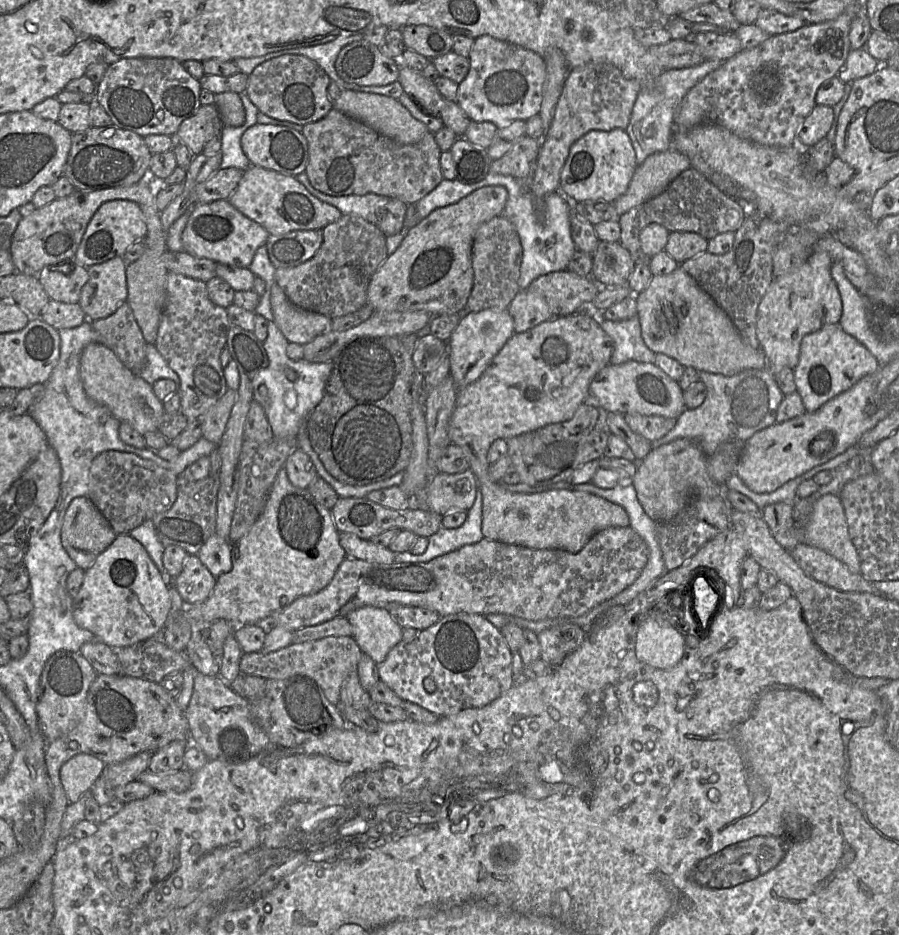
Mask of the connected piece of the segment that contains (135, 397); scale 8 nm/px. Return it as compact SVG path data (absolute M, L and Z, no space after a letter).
M93 342L84 348L80 358L80 375L87 396L106 407L120 422L130 424L142 435L159 429L165 411L163 402L153 391L153 385L127 368L103 343Z

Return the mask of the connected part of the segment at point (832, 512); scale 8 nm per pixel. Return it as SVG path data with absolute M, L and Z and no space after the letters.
M839 495L820 497L800 528L802 543L824 550L853 573L860 573L860 559L849 536L848 524Z

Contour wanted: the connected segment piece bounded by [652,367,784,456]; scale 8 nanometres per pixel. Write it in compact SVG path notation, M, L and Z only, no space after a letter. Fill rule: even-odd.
M768 368L746 369L732 376L698 371L707 388L704 402L697 408L686 408L675 426L663 437L652 442L652 447L685 438L697 443L706 456L730 439L747 441L756 432L776 423L776 414L784 395L779 389L774 373Z

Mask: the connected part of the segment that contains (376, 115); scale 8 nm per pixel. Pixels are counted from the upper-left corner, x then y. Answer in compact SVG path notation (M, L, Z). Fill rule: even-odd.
M345 89L333 102L333 107L403 144L416 143L429 132L427 126L415 119L399 100L388 96Z

